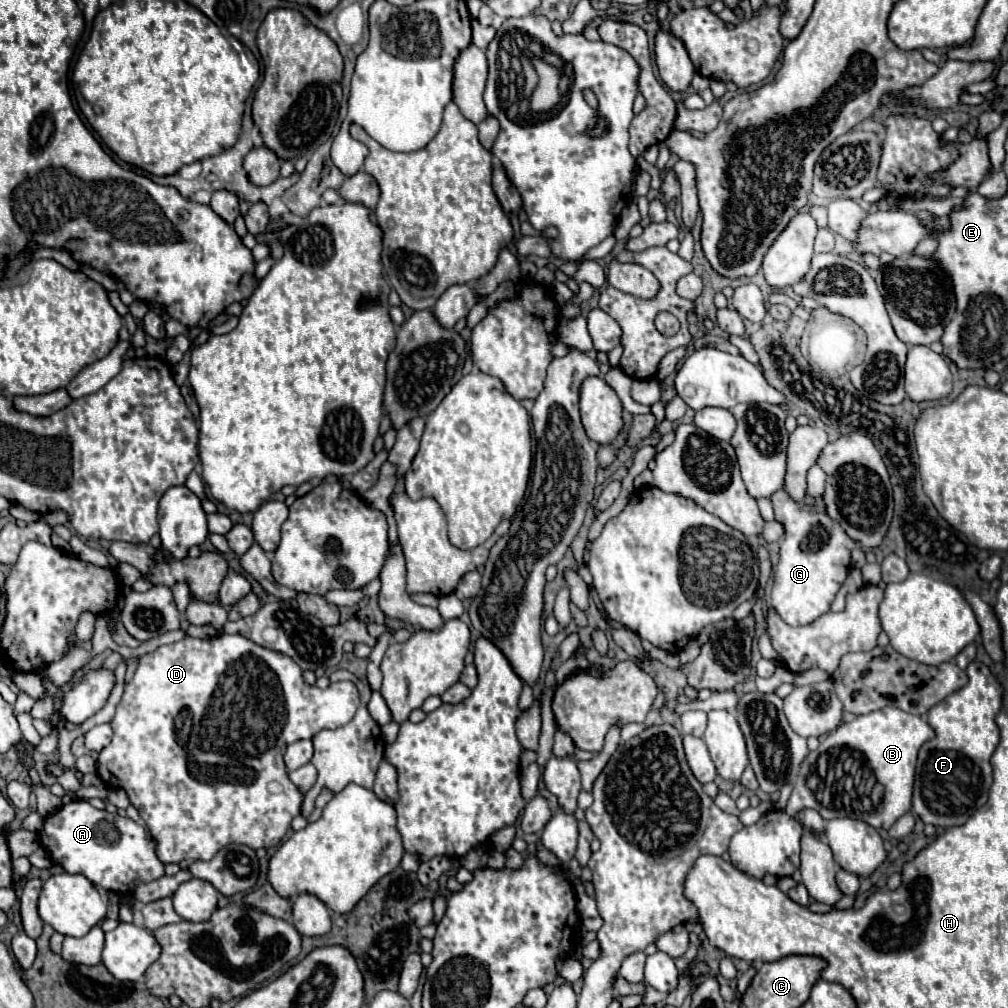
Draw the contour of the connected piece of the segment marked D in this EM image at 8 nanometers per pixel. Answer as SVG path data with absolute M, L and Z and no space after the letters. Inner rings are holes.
M218 634L208 640L200 638L184 638L180 642L160 646L150 654L144 654L138 662L138 668L134 672L134 678L126 684L122 700L116 706L116 714L110 722L114 730L112 742L100 752L98 756L98 776L108 788L122 788L126 790L130 804L140 812L140 818L146 822L154 842L156 842L156 854L160 862L180 862L180 860L210 860L228 844L246 844L252 850L258 848L272 848L276 846L286 830L290 828L290 820L300 814L302 806L302 792L290 782L284 766L284 752L286 746L296 740L310 740L318 730L322 728L338 728L350 722L356 714L360 700L358 690L352 682L336 682L330 684L328 690L320 690L318 686L306 686L302 680L302 670L292 662L286 660L286 656L278 656L278 652L270 652L268 648L262 648L244 636L230 636L230 634Z

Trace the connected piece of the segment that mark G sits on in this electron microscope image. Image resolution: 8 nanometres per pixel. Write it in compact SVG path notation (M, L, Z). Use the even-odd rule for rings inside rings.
M784 490L772 494L774 516L784 524L784 542L772 586L772 608L790 626L806 626L830 610L830 604L850 570L850 550L856 546L834 520L790 500Z

